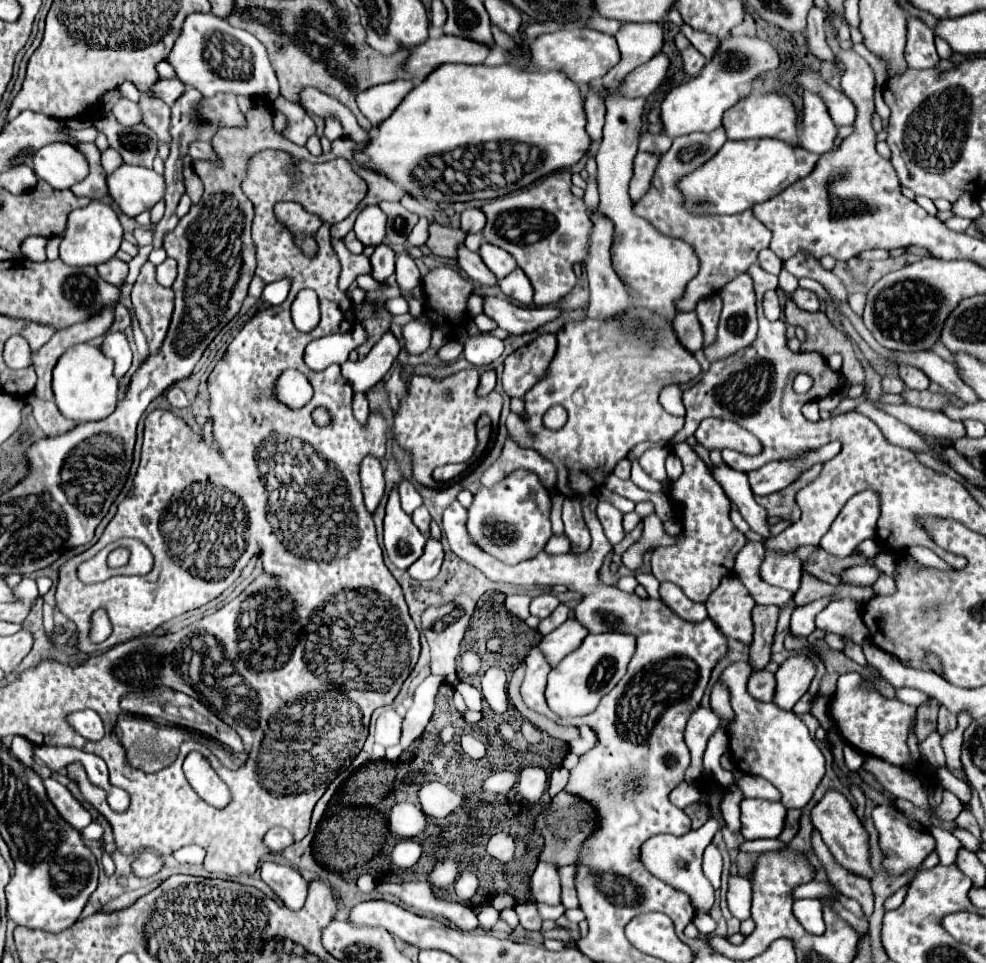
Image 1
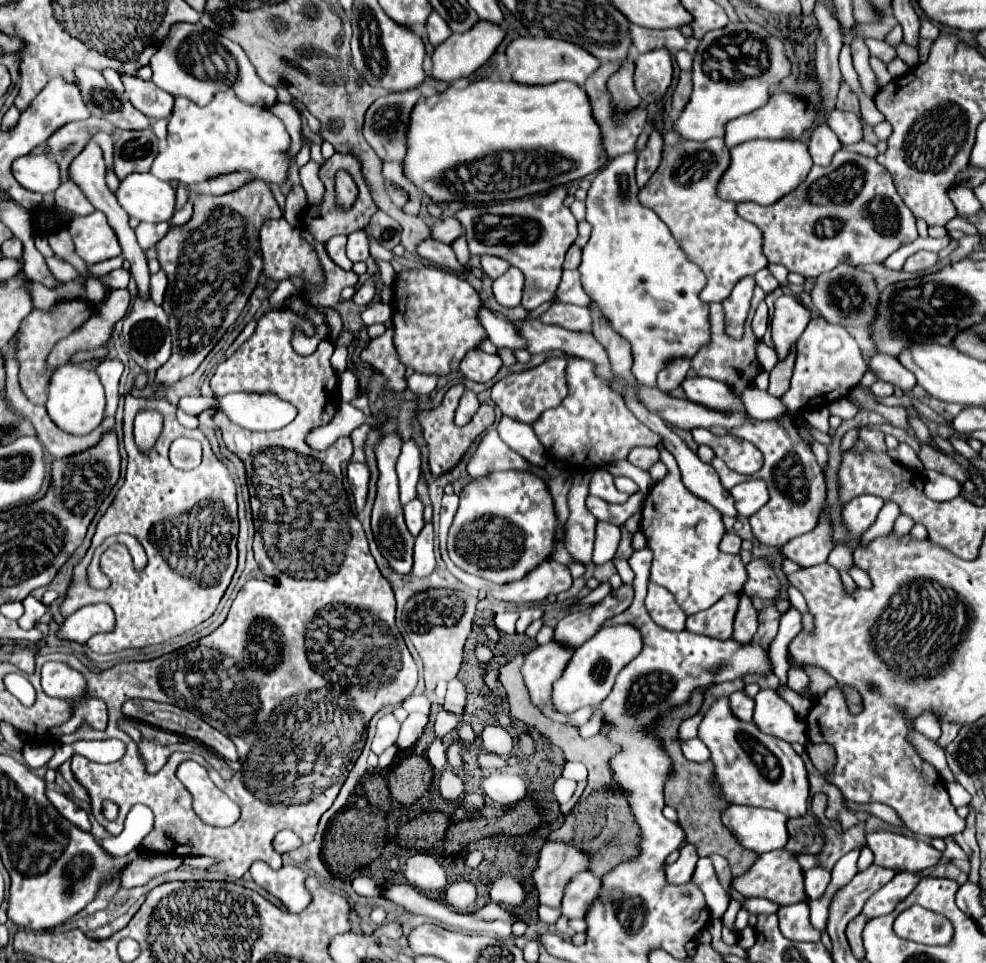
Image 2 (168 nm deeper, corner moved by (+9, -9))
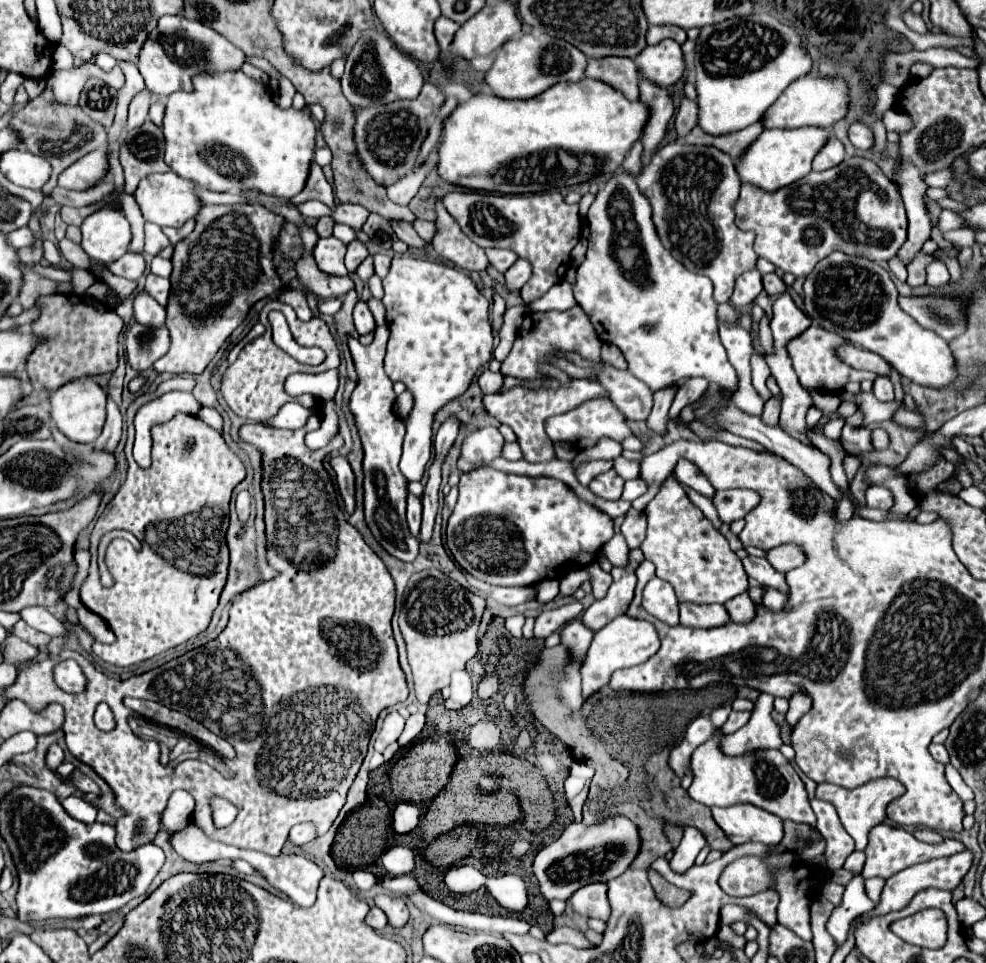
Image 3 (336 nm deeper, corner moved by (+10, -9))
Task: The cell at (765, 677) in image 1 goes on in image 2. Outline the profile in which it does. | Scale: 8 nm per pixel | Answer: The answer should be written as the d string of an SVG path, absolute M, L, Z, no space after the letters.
M734 692L730 696L730 710L738 720L752 722L752 708L754 708L754 700L748 698L744 692Z

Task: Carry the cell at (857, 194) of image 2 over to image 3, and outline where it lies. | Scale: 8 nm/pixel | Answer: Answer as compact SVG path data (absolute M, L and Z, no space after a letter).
M859 156L845 158L839 166L823 172L809 172L805 178L771 194L751 184L741 184L741 196L735 204L735 216L735 224L741 230L755 232L757 256L773 262L777 268L781 268L783 272L791 272L793 276L807 276L819 260L835 250L853 256L865 256L875 262L889 260L907 240L907 216L897 186L881 172L881 168L873 160Z

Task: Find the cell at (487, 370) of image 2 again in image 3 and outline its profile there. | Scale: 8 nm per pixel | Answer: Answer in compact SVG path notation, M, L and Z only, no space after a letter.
M487 368L487 370L483 370L483 372L479 374L479 386L481 386L483 394L499 392L501 384L503 384L503 376L501 376L499 372L491 372L491 370Z

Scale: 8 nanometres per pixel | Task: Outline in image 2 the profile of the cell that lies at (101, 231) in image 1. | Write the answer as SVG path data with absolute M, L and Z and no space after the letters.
M100 210L92 212L88 216L76 216L68 224L68 230L76 244L78 256L86 264L104 262L104 260L110 260L110 258L122 254L118 238L116 238L114 230L110 228L104 212L100 212Z

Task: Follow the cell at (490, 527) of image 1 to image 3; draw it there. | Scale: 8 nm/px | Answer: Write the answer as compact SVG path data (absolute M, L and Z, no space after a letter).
M491 466L487 468L477 468L477 470L471 470L467 474L461 474L461 480L459 480L459 500L453 508L453 514L449 518L449 526L447 526L447 548L451 550L455 562L467 570L473 578L477 580L483 580L483 582L489 582L489 584L497 584L497 586L527 586L529 582L537 584L541 580L547 580L547 578L561 578L565 576L567 572L575 570L575 568L583 568L585 564L593 562L595 560L595 554L597 550L609 542L613 538L613 520L599 512L595 506L579 500L573 490L563 484L561 480L555 480L555 478L531 478L531 476L517 476L517 474L507 474L507 472L501 472L501 470L495 470Z

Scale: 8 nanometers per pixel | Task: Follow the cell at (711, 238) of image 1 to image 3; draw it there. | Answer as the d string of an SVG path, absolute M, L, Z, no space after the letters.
M667 144L659 148L653 156L653 160L641 170L637 176L637 186L641 194L651 202L653 206L653 222L657 228L657 234L663 242L663 246L691 272L707 276L715 286L715 302L729 302L733 294L735 280L747 272L753 270L757 264L757 254L753 250L753 232L743 232L735 224L735 200L739 198L739 176L735 172L735 162L725 152L719 152L719 148L711 146L689 146L689 144Z

